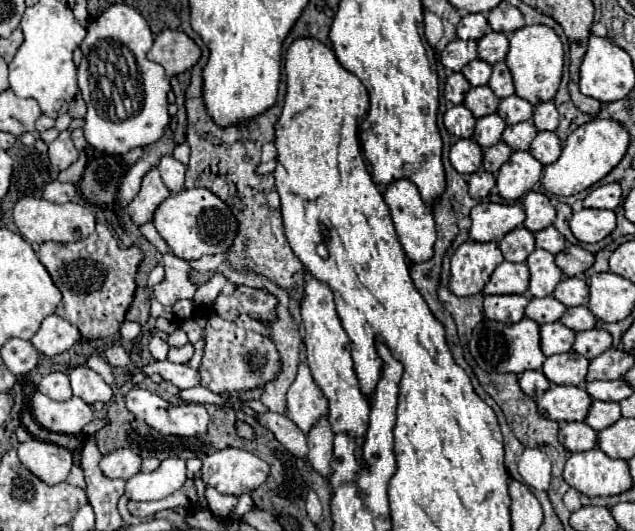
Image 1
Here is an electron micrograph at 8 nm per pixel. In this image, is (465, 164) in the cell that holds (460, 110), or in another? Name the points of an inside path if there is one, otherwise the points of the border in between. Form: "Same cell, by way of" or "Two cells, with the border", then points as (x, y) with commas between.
Two cells, with the border (454, 140), (473, 137)

